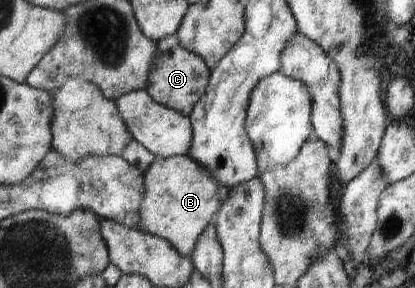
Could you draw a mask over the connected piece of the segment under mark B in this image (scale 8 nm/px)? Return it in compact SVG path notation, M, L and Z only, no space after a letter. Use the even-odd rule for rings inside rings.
M188 155L167 159L156 156L143 175L146 192L141 204L139 227L144 232L165 238L185 257L191 255L205 229L215 223L217 212L228 200L230 189L227 185L221 185L209 169Z

